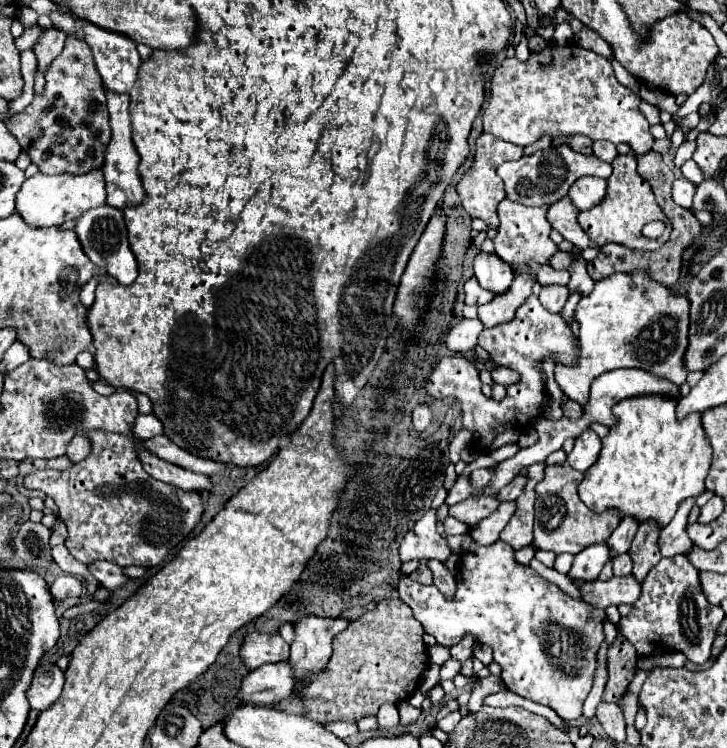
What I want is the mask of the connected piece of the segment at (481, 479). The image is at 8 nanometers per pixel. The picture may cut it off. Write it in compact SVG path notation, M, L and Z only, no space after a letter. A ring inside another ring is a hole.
M474 470L474 472L470 474L470 484L472 484L476 490L486 488L488 482L490 482L490 474L488 474L488 470Z

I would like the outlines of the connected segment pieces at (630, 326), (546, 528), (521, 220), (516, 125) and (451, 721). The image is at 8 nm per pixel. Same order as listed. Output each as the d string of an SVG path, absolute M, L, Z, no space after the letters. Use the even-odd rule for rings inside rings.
M634 270L634 272L618 272L608 278L602 278L594 284L592 294L582 296L582 300L576 306L574 312L580 330L580 360L574 368L556 364L556 382L560 384L562 392L576 400L578 404L586 404L586 398L590 394L590 384L596 376L616 370L616 368L640 368L646 370L658 378L670 380L674 384L684 384L688 370L684 364L684 354L688 348L688 328L690 328L690 300L686 296L674 294L670 288L658 284L654 278L650 278L648 270Z
M546 466L546 476L536 484L536 520L534 520L534 546L540 550L550 550L554 554L578 554L586 546L596 542L606 542L620 522L618 510L594 512L578 498L578 484L582 474L570 472L568 466Z
M504 198L500 202L500 206L498 206L500 226L498 226L498 234L494 238L494 246L496 246L494 252L502 260L510 262L510 266L514 270L514 282L506 290L506 294L498 294L492 302L478 308L478 316L486 328L498 326L502 322L510 322L514 318L516 308L522 306L522 302L532 294L532 286L536 284L536 278L530 272L530 262L550 264L550 258L558 252L558 246L550 240L552 224L548 222L546 212L548 212L548 206L525 206L520 202L510 202L510 198Z
M550 42L544 50L532 52L526 62L512 56L504 58L494 70L490 102L484 110L484 132L522 148L538 142L542 136L584 134L592 140L610 140L612 144L626 142L636 154L646 154L652 150L654 136L638 104L640 96L616 80L612 64L604 56L576 42L568 46Z
M452 712L452 714L448 714L446 718L438 720L438 724L436 724L436 726L438 726L440 730L444 730L444 732L452 732L452 730L454 730L454 726L460 722L460 718L462 718L462 716L460 716L460 712Z

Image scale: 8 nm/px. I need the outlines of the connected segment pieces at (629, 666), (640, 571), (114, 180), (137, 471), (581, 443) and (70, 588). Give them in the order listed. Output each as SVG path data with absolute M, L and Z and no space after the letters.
M618 632L614 644L608 648L608 684L604 690L602 700L618 702L626 692L628 684L636 674L636 648Z
M654 518L642 522L638 528L638 534L636 534L632 548L630 548L630 556L634 560L632 574L638 578L638 582L642 582L646 578L648 570L652 566L656 566L662 558L660 546L658 546L660 532L662 532L662 528L658 526L658 522Z
M106 90L106 98L108 98L108 112L110 112L110 128L112 128L112 138L108 142L106 148L106 158L104 158L104 178L106 178L106 204L124 210L126 206L138 206L144 202L146 192L144 186L140 182L140 174L138 174L138 152L134 148L132 136L130 136L130 96L128 94L110 94L110 90Z
M93 430L84 433L92 440L92 454L78 462L76 466L60 472L60 470L38 470L24 478L26 488L36 488L54 498L58 506L60 520L68 526L66 548L80 562L94 560L112 560L118 566L158 566L172 548L186 540L190 530L200 522L204 514L204 500L200 494L192 492L190 498L176 498L178 488L166 482L158 482L150 478L138 462L137 452L127 436Z
M586 430L586 434L576 438L574 450L568 454L568 464L580 472L586 472L592 462L596 460L596 452L598 452L598 442L596 442L596 434L592 430Z
M64 574L64 576L58 576L52 586L50 586L50 592L54 598L58 600L66 600L66 598L78 598L82 594L82 588L84 584L76 578L76 576L70 576L70 574Z

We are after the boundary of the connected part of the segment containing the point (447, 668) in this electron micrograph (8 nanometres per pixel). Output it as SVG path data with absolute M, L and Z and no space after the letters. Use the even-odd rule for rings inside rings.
M450 658L450 660L444 662L442 668L440 668L440 680L452 680L452 678L460 672L460 668L462 668L462 662Z

